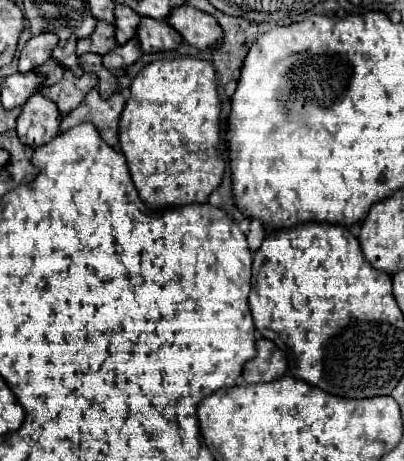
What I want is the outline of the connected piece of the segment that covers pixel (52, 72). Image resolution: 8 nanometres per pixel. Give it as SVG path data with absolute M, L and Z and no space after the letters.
M47 60L47 62L41 64L39 68L35 68L35 72L39 72L39 74L45 76L43 86L53 86L55 82L59 82L59 80L63 78L65 68L63 68L59 62L55 62L55 60Z

